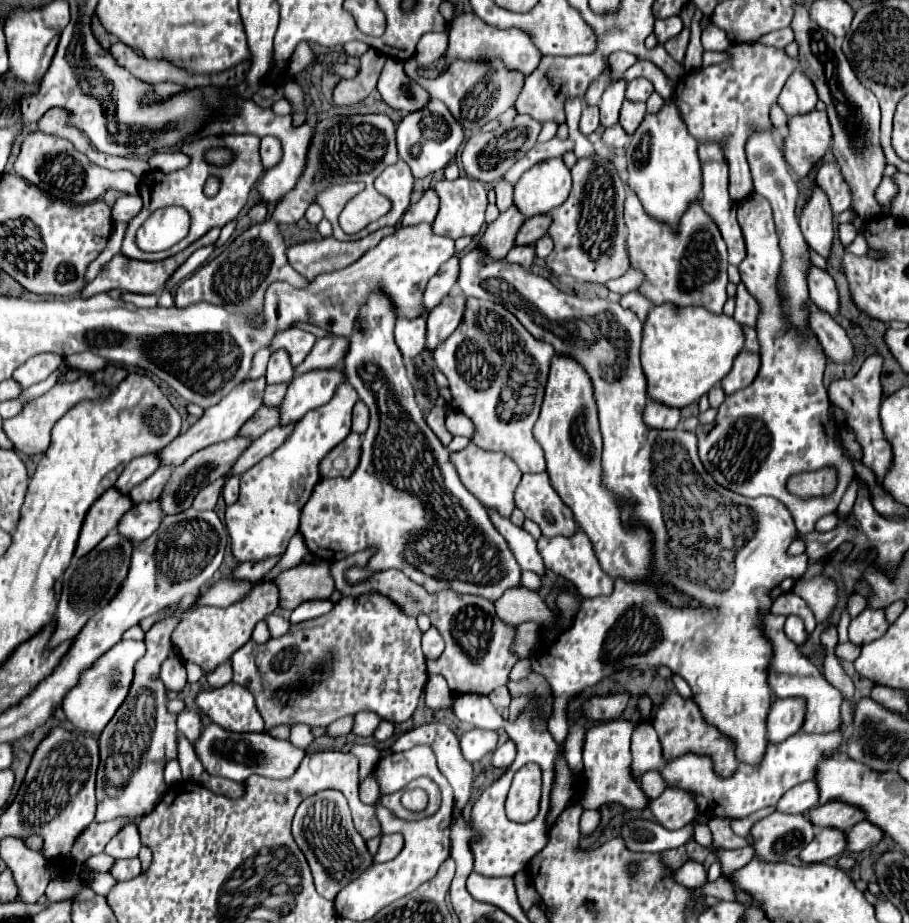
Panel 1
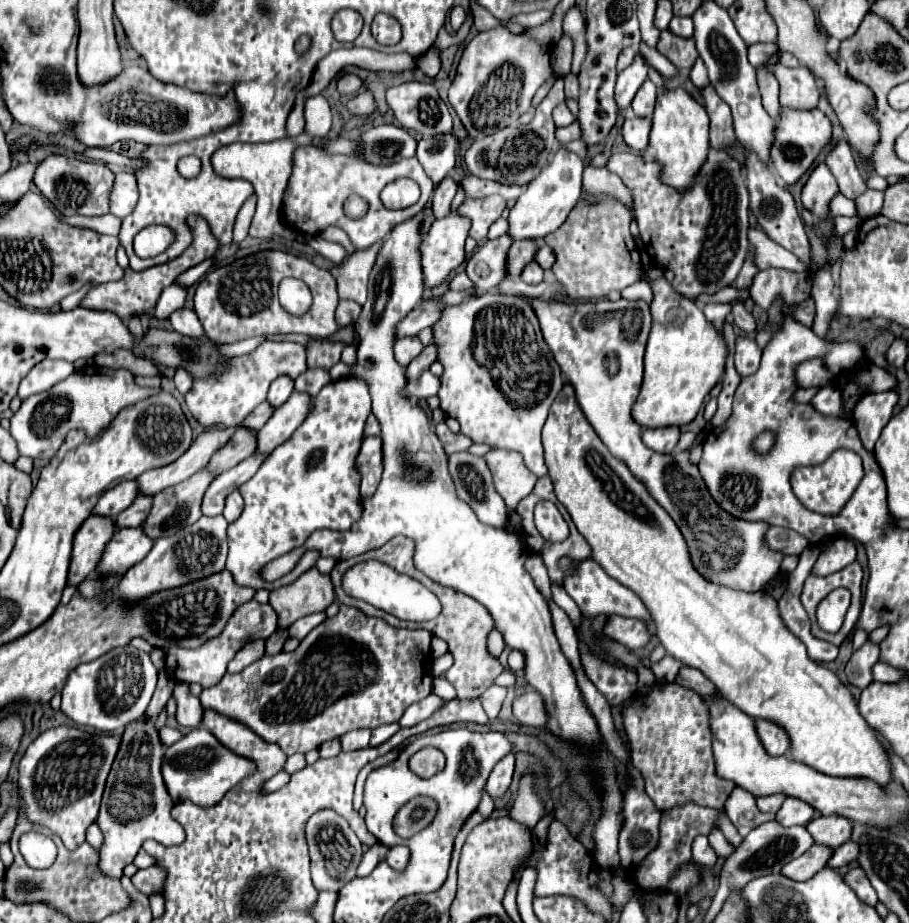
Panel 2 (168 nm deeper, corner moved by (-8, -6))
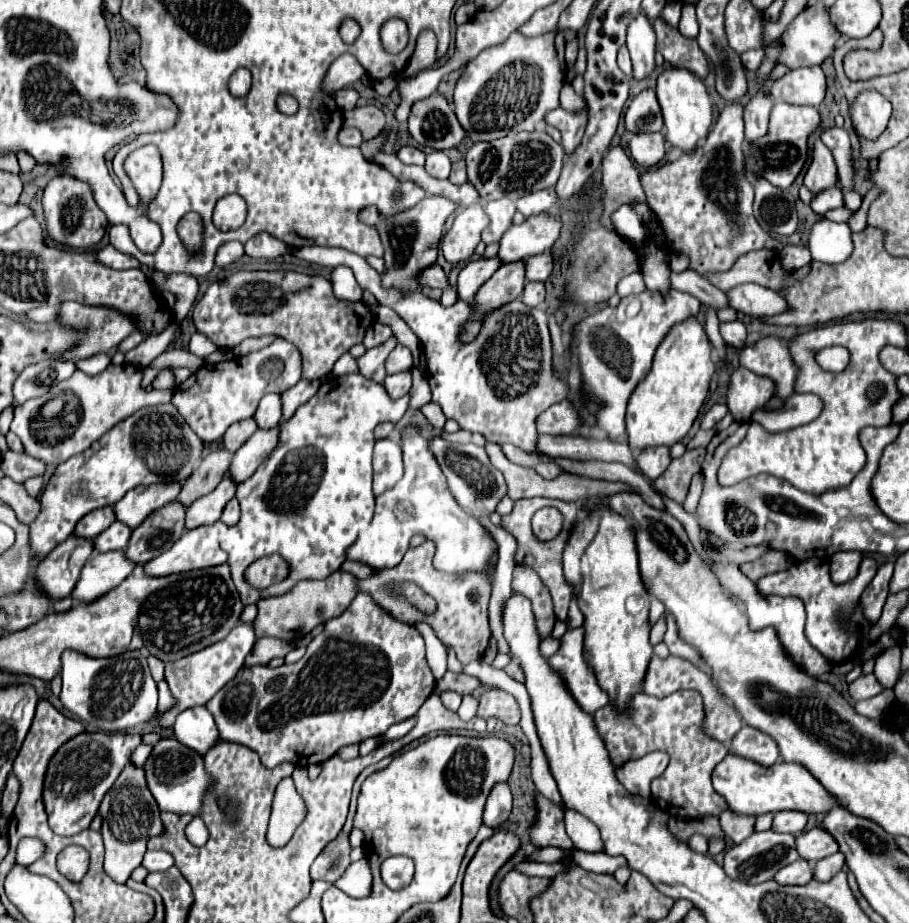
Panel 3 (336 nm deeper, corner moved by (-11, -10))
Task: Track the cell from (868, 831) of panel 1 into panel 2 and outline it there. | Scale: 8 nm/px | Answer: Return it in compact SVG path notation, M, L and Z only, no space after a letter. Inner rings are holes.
M848 841L848 843L840 845L838 849L834 849L832 857L828 859L828 867L832 867L832 869L846 867L846 865L854 863L854 861L856 861L856 857L858 857L858 845L856 845L856 843L852 843L852 841Z

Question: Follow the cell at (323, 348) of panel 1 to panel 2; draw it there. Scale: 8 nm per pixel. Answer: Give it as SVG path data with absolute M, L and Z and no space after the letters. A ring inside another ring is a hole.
M308 369L294 381L294 391L308 393L308 395L318 395L320 389L326 383L330 383L328 371L324 371L324 369Z

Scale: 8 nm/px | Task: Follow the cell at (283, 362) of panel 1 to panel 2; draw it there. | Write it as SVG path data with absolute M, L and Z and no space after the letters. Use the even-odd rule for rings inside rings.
M282 375L282 377L278 377L278 379L272 381L266 401L270 403L270 407L278 409L282 403L286 403L286 399L292 395L292 391L294 391L294 381L290 377Z

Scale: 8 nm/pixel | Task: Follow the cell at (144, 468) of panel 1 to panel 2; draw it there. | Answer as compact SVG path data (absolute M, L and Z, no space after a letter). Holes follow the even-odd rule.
M136 481L118 483L114 489L108 489L92 509L92 515L100 517L116 517L120 511L132 505L136 499Z

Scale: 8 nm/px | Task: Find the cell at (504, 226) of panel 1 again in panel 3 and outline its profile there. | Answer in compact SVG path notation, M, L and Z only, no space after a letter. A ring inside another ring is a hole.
M479 257L471 263L467 263L457 279L457 293L459 299L471 299L479 287L501 267L499 257Z

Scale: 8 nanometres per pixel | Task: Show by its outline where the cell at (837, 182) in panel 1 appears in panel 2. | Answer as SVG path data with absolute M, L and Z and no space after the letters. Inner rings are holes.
M840 139L834 145L834 149L826 155L826 165L830 167L832 175L836 177L840 193L846 195L848 199L854 199L866 191L866 181L862 179L862 175L856 167L852 149L848 147L846 139Z

